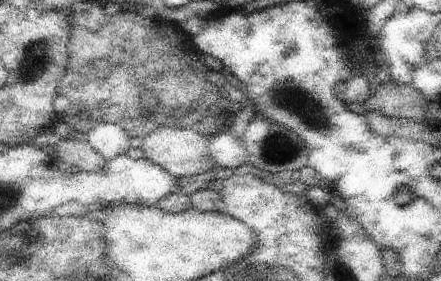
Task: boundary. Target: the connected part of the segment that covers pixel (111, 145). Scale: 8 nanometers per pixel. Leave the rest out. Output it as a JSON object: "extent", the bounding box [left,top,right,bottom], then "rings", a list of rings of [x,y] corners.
{"extent":[86,122,132,163],"rings":[[[111,122],[94,124],[86,139],[107,163],[118,155],[127,154],[132,145],[126,131],[120,125]]]}

